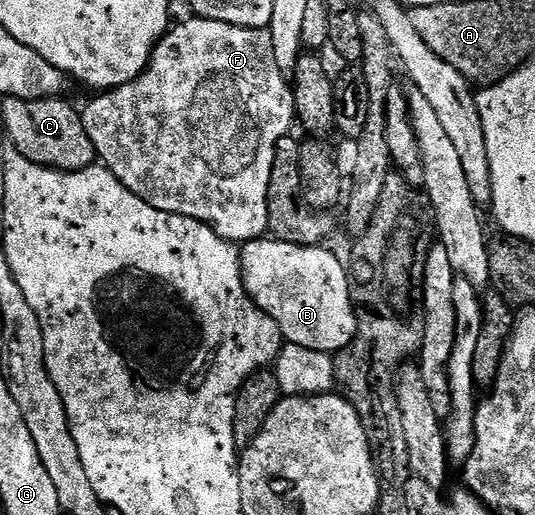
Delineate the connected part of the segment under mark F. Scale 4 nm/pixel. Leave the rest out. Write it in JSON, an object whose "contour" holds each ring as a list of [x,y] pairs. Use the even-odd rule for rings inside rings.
{"contour":[[[193,18],[193,19],[194,19],[194,20],[186,20],[186,21],[184,21],[184,22],[183,22],[183,24],[182,24],[182,25],[180,25],[180,26],[179,26],[179,28],[177,28],[177,26],[174,26],[174,27],[171,27],[171,28],[170,28],[170,29],[169,29],[169,31],[167,31],[167,33],[166,33],[166,35],[165,35],[165,36],[163,36],[163,37],[162,37],[162,39],[161,39],[161,40],[159,40],[159,42],[158,42],[158,44],[157,44],[157,45],[156,45],[156,47],[154,47],[154,55],[153,55],[153,56],[151,56],[151,57],[150,57],[150,66],[149,66],[149,68],[146,68],[146,69],[144,69],[144,70],[143,70],[143,71],[142,71],[142,73],[140,73],[140,75],[138,75],[138,77],[136,77],[136,78],[135,78],[135,79],[134,79],[134,80],[133,80],[133,81],[132,81],[132,82],[128,82],[128,83],[127,83],[127,84],[125,84],[125,85],[124,85],[124,86],[120,86],[120,87],[119,87],[119,88],[112,88],[112,89],[109,89],[109,90],[106,90],[106,91],[103,91],[103,92],[102,92],[102,93],[101,93],[101,94],[98,94],[98,95],[95,95],[95,96],[98,96],[98,97],[96,97],[96,98],[95,98],[95,100],[94,100],[94,101],[92,101],[92,102],[91,102],[91,104],[90,104],[90,105],[88,105],[88,106],[87,106],[87,108],[86,108],[86,109],[85,109],[85,108],[84,108],[84,107],[83,107],[83,108],[82,108],[82,109],[81,109],[81,112],[80,112],[80,115],[81,115],[81,118],[82,118],[82,121],[83,121],[83,122],[84,122],[84,130],[85,130],[85,131],[86,131],[86,133],[87,133],[87,134],[88,134],[88,138],[89,138],[89,139],[90,139],[90,141],[91,141],[91,142],[92,142],[92,146],[93,146],[93,147],[94,147],[94,150],[95,150],[95,153],[96,153],[96,156],[97,156],[97,159],[98,159],[98,160],[99,160],[99,161],[101,161],[101,163],[102,163],[102,164],[103,164],[103,165],[105,165],[105,167],[107,167],[107,168],[109,168],[109,170],[110,170],[110,172],[111,172],[111,174],[113,174],[113,175],[114,175],[114,177],[115,177],[115,178],[116,178],[116,179],[117,179],[117,180],[118,180],[118,181],[119,181],[119,182],[120,182],[120,183],[121,183],[121,184],[123,184],[123,185],[124,185],[124,187],[126,187],[126,188],[127,188],[127,189],[128,189],[128,190],[132,190],[132,191],[133,191],[133,192],[134,192],[134,193],[135,193],[135,194],[136,194],[136,195],[137,195],[137,196],[138,196],[138,197],[139,197],[139,198],[140,198],[140,199],[142,199],[142,200],[143,200],[143,201],[144,201],[144,202],[148,202],[148,203],[149,203],[149,204],[150,204],[150,205],[151,205],[151,206],[152,206],[152,207],[153,207],[153,208],[155,208],[155,209],[156,209],[156,210],[164,210],[164,211],[165,211],[165,212],[171,212],[171,213],[172,213],[172,214],[180,214],[180,215],[181,215],[181,216],[191,216],[191,217],[192,217],[192,218],[193,218],[193,219],[194,219],[194,220],[198,220],[198,221],[199,221],[199,222],[201,222],[201,224],[206,224],[206,225],[207,225],[207,226],[209,226],[209,228],[213,228],[213,230],[214,230],[214,232],[215,232],[215,234],[217,234],[217,235],[218,235],[218,236],[223,236],[223,238],[225,238],[225,239],[226,239],[226,240],[229,240],[229,241],[231,241],[231,242],[245,242],[245,241],[248,241],[248,240],[260,240],[260,239],[263,239],[263,237],[265,237],[265,236],[266,236],[266,235],[267,235],[267,232],[268,232],[268,229],[269,229],[269,227],[270,227],[270,219],[269,219],[269,218],[268,218],[268,202],[269,202],[269,201],[270,201],[270,200],[271,200],[271,198],[272,198],[272,192],[270,192],[270,183],[272,183],[272,177],[271,177],[271,176],[269,176],[269,174],[268,174],[268,173],[267,173],[267,172],[248,172],[248,173],[246,173],[246,177],[245,177],[245,179],[237,179],[237,178],[232,178],[232,177],[231,177],[231,176],[230,176],[230,175],[228,175],[228,173],[227,173],[227,172],[226,172],[226,171],[224,171],[224,170],[221,170],[221,169],[220,169],[220,168],[218,168],[218,167],[217,167],[217,165],[216,165],[216,162],[211,162],[211,161],[209,161],[209,160],[206,160],[206,159],[203,159],[203,158],[202,158],[202,157],[203,157],[203,155],[204,155],[204,154],[205,154],[205,152],[206,152],[206,150],[205,150],[205,148],[203,148],[203,147],[202,147],[202,146],[201,146],[201,145],[199,145],[199,142],[200,142],[200,140],[199,140],[199,137],[198,137],[198,136],[197,136],[197,134],[198,134],[198,132],[197,132],[197,129],[198,129],[198,130],[199,130],[199,133],[200,133],[200,134],[201,134],[201,133],[203,133],[203,132],[205,132],[205,131],[206,131],[206,127],[205,127],[205,124],[207,124],[207,121],[206,121],[206,118],[207,118],[207,116],[205,116],[205,115],[204,115],[204,114],[203,114],[203,113],[202,113],[202,112],[199,112],[199,113],[196,113],[196,112],[195,112],[195,110],[194,110],[194,109],[193,109],[193,103],[194,103],[194,101],[193,101],[193,92],[196,92],[196,88],[198,88],[198,86],[200,86],[200,88],[198,88],[198,90],[200,90],[200,94],[198,94],[198,96],[200,96],[200,98],[208,98],[208,100],[210,100],[210,98],[214,98],[214,102],[220,102],[220,108],[224,108],[224,106],[226,106],[226,104],[224,104],[224,102],[230,102],[230,104],[228,104],[228,106],[230,106],[230,108],[232,108],[232,106],[234,106],[234,104],[236,104],[236,106],[238,106],[238,104],[240,104],[240,102],[236,102],[236,100],[238,100],[238,98],[242,98],[242,96],[248,96],[248,100],[250,100],[250,104],[248,104],[248,106],[250,106],[250,110],[256,110],[256,112],[258,112],[258,116],[260,116],[260,120],[262,120],[262,124],[264,124],[264,134],[268,134],[268,138],[272,138],[272,140],[274,140],[274,141],[276,141],[276,142],[277,142],[277,143],[278,143],[278,144],[279,144],[279,145],[281,145],[281,144],[282,144],[282,143],[283,143],[283,141],[285,141],[285,136],[286,136],[286,131],[288,131],[288,130],[289,130],[289,128],[290,128],[290,127],[292,127],[292,126],[293,126],[293,127],[295,127],[295,124],[296,124],[296,113],[295,113],[295,110],[294,110],[294,93],[293,93],[293,91],[292,91],[292,88],[291,88],[291,85],[290,85],[290,84],[289,84],[289,83],[288,83],[288,76],[287,76],[287,73],[286,73],[286,72],[285,72],[285,71],[282,71],[282,69],[281,69],[281,68],[280,68],[280,66],[278,66],[278,65],[277,65],[277,62],[276,62],[276,52],[275,52],[275,50],[274,50],[274,49],[273,49],[273,36],[272,36],[272,34],[271,34],[271,33],[270,33],[270,31],[268,31],[268,30],[267,30],[267,29],[264,29],[264,28],[241,28],[241,27],[240,27],[240,26],[232,26],[232,25],[231,25],[231,24],[225,24],[225,23],[224,23],[224,22],[220,22],[220,21],[219,21],[219,20],[203,20],[203,19],[201,19],[201,18]],[[195,116],[196,116],[196,119],[195,119],[195,127],[196,127],[196,128],[197,128],[197,129],[196,129],[196,128],[195,128],[195,127],[194,127],[194,129],[192,129],[192,128],[190,128],[190,129],[188,129],[188,130],[187,130],[187,132],[186,132],[186,128],[185,128],[185,124],[188,124],[188,123],[190,123],[190,122],[191,122],[191,120],[192,120],[192,119],[194,119],[194,117],[195,117]]]}

